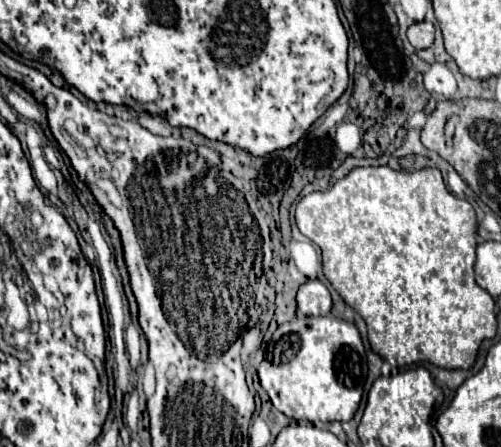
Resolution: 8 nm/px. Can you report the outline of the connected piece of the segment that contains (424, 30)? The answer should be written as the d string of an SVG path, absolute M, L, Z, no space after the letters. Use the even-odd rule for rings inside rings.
M427 21L413 23L407 31L407 37L409 37L409 41L415 49L427 49L427 47L433 45L435 27L433 27L433 23L427 23Z

